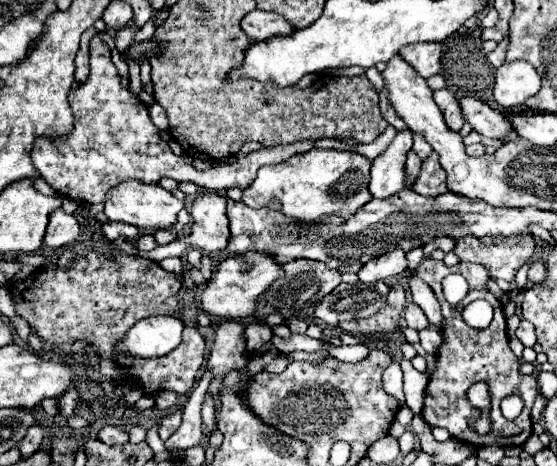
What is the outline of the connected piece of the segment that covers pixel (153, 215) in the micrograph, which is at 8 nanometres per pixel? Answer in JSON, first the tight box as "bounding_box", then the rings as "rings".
{"bounding_box":[104,180,184,228],"rings":[[[124,180],[110,188],[104,200],[104,214],[112,222],[126,222],[136,228],[168,228],[176,224],[176,216],[182,210],[184,202],[178,200],[172,192],[164,190],[160,184],[144,184],[140,180]]]}

